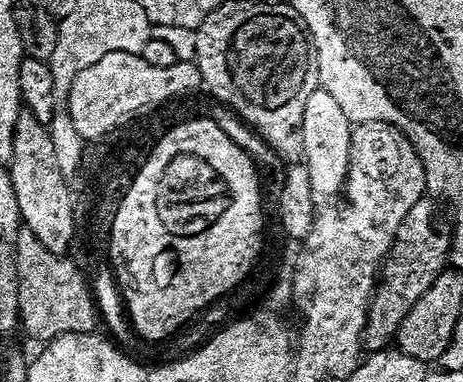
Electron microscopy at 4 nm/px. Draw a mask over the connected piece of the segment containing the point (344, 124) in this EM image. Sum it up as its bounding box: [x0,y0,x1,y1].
[303,88,351,195]

